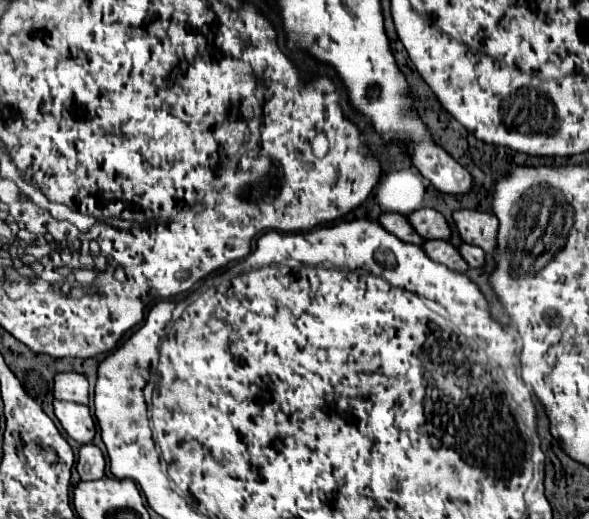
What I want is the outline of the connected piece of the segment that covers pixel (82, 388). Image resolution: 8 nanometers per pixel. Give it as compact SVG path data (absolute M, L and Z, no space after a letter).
M58 373L54 379L54 397L88 405L88 381L80 373Z

